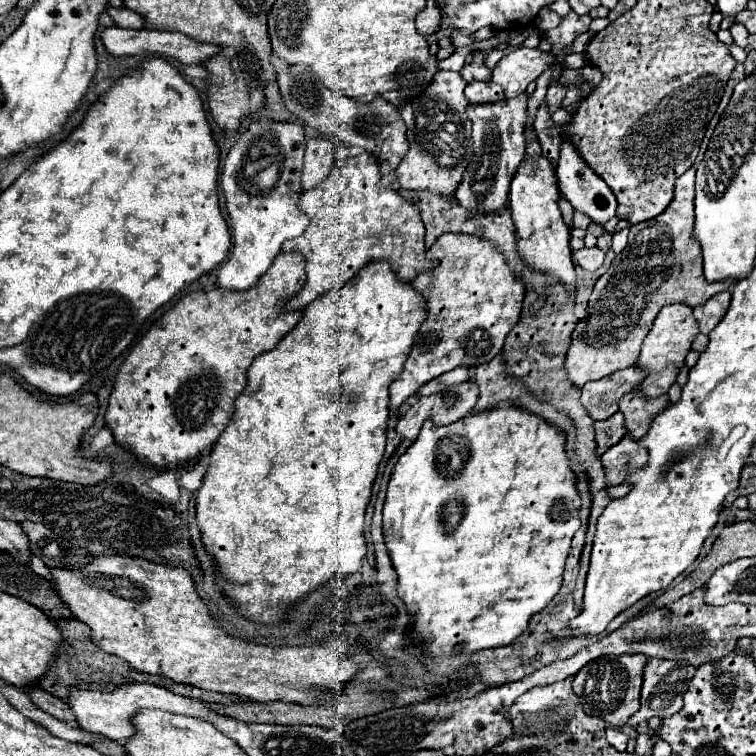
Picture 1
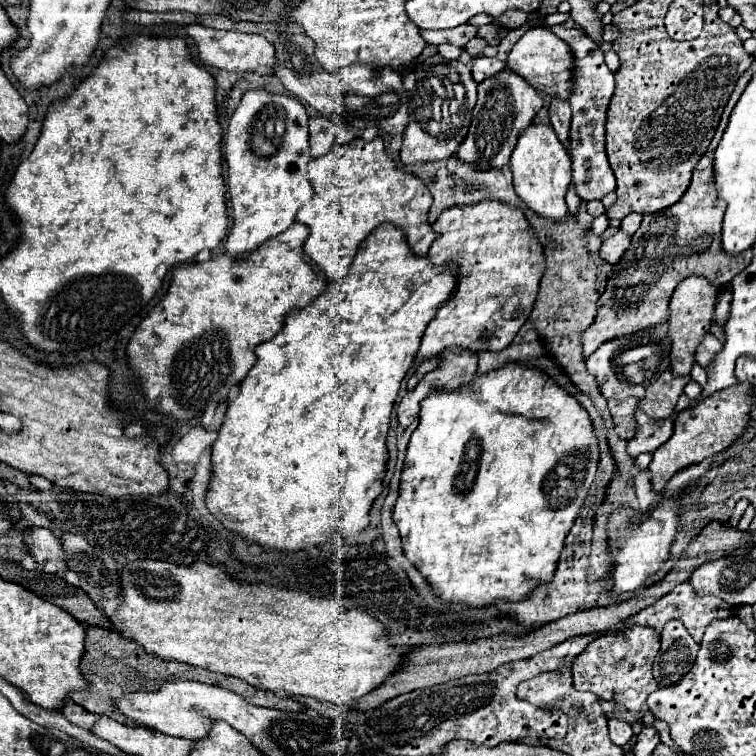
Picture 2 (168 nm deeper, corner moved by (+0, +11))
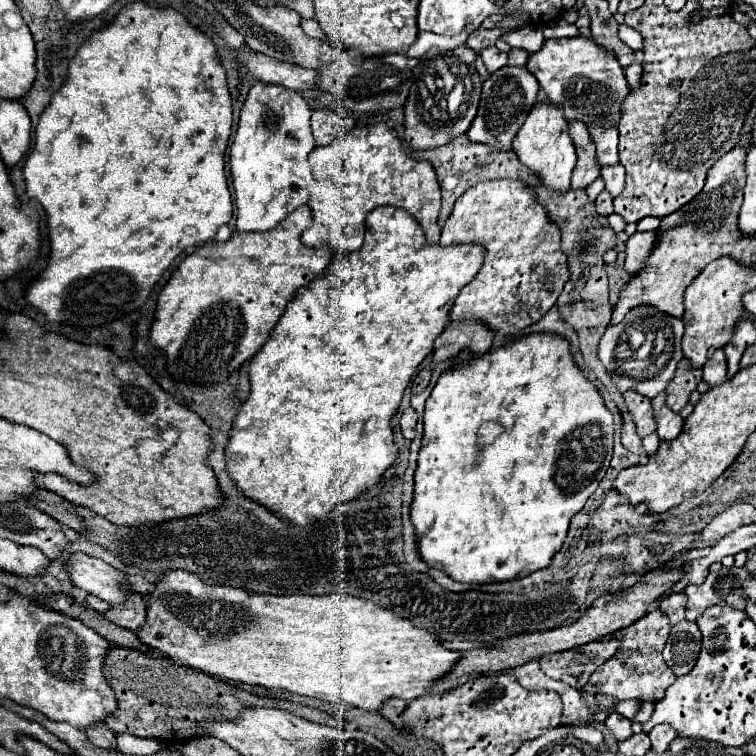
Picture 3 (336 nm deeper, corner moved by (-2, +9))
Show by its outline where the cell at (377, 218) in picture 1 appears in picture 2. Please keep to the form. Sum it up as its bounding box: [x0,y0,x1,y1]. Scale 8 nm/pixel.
[295,138,437,282]

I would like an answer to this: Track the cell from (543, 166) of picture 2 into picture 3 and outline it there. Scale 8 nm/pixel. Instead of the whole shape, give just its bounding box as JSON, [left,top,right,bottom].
[513,104,577,190]

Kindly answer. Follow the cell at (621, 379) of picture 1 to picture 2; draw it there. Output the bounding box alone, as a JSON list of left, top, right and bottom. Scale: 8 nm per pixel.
[585,324,671,400]

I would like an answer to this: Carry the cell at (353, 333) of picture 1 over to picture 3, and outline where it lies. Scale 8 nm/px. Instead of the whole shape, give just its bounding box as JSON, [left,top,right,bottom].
[227,206,485,526]

